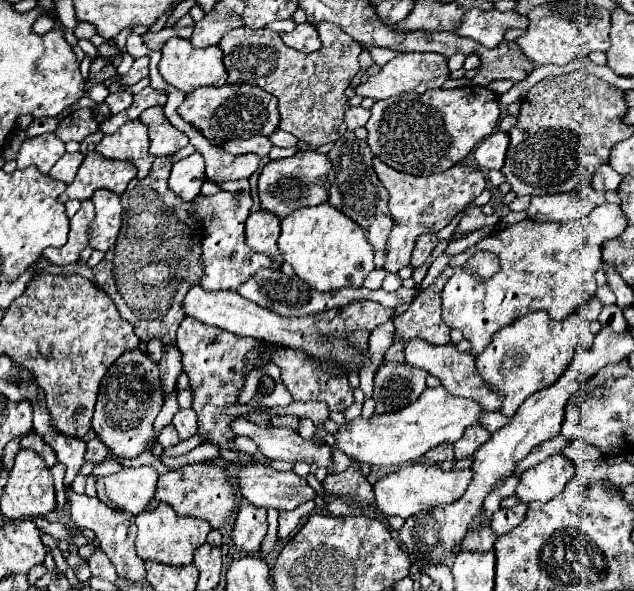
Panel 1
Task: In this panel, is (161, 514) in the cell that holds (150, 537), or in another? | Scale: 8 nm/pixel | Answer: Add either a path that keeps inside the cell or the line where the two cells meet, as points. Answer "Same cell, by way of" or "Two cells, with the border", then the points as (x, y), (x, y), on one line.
Same cell, by way of (155, 518)

